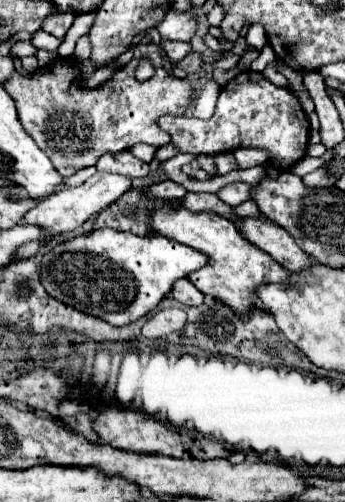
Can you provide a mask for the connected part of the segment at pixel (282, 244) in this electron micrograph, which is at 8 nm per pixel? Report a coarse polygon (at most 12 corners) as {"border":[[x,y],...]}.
{"border":[[241,218],[245,240],[273,256],[285,270],[311,266],[309,256],[279,224]]}

